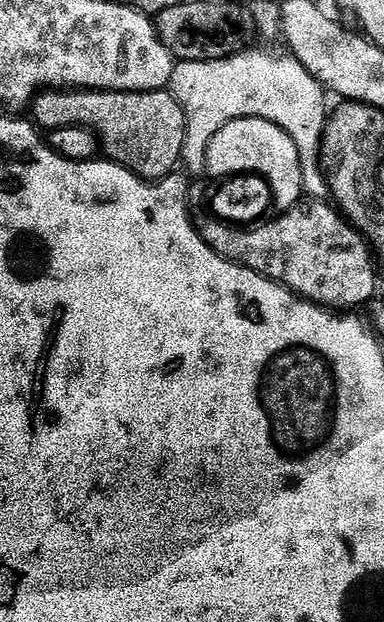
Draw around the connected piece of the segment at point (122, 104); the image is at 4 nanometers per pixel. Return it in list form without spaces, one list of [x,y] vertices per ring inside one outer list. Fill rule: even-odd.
[[[167,89],[146,90],[143,92],[121,92],[118,90],[85,90],[72,92],[68,102],[72,106],[80,106],[83,125],[97,128],[102,139],[103,149],[108,150],[107,157],[111,161],[126,167],[133,174],[145,180],[163,180],[173,173],[172,169],[181,165],[183,142],[187,132],[185,113],[177,100]]]

